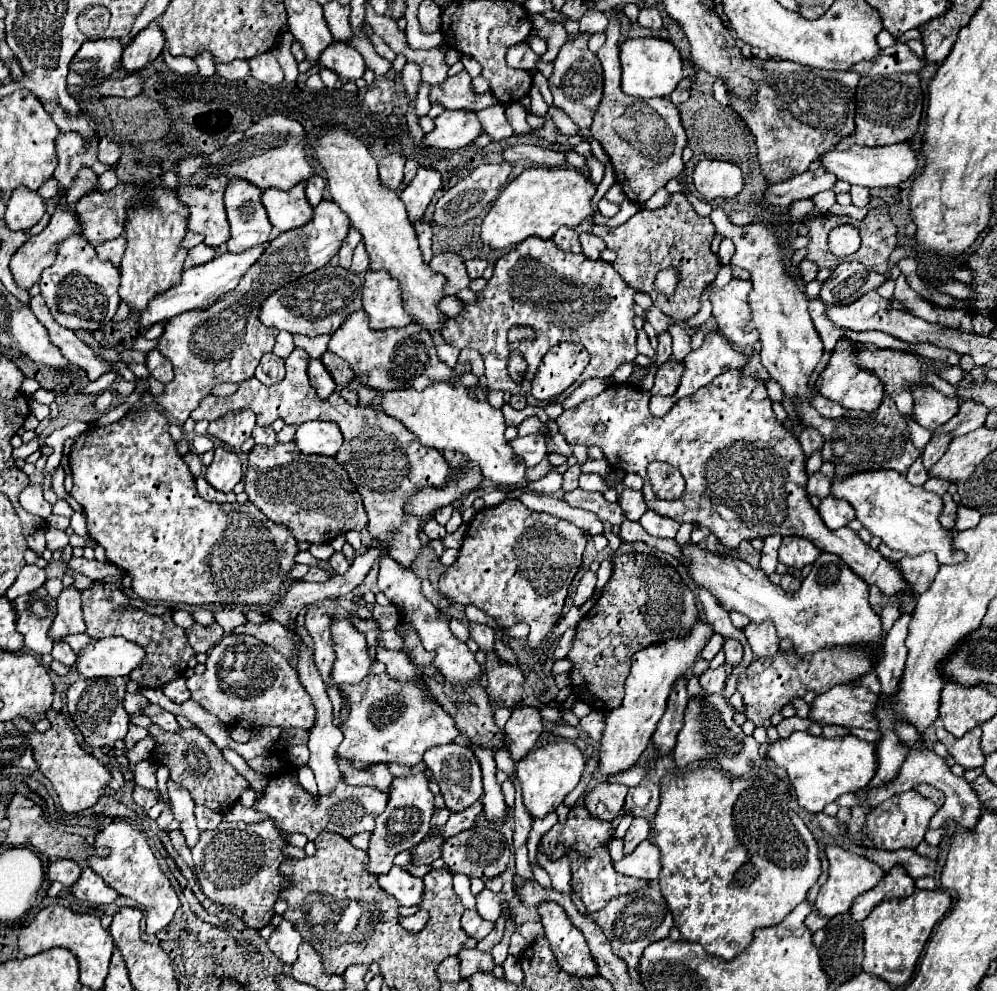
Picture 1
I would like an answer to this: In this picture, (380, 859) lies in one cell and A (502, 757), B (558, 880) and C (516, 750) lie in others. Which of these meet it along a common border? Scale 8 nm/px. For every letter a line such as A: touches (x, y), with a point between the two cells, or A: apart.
A: apart
B: apart
C: apart

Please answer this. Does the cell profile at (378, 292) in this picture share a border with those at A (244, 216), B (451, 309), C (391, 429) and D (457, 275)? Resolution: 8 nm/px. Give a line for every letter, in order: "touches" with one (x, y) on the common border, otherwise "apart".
A: apart
B: apart
C: apart
D: apart

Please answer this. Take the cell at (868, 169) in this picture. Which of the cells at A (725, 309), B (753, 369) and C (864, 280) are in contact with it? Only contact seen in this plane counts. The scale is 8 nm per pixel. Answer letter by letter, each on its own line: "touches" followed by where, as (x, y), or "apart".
A: apart
B: apart
C: apart

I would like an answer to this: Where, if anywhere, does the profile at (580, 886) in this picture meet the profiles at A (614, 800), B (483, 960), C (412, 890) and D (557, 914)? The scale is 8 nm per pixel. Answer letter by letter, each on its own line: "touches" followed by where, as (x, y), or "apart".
A: touches (594, 816)
B: apart
C: apart
D: apart

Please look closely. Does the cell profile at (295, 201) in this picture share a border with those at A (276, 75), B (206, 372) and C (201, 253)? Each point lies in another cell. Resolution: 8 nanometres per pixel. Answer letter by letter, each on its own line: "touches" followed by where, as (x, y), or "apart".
A: apart
B: touches (298, 226)
C: apart

